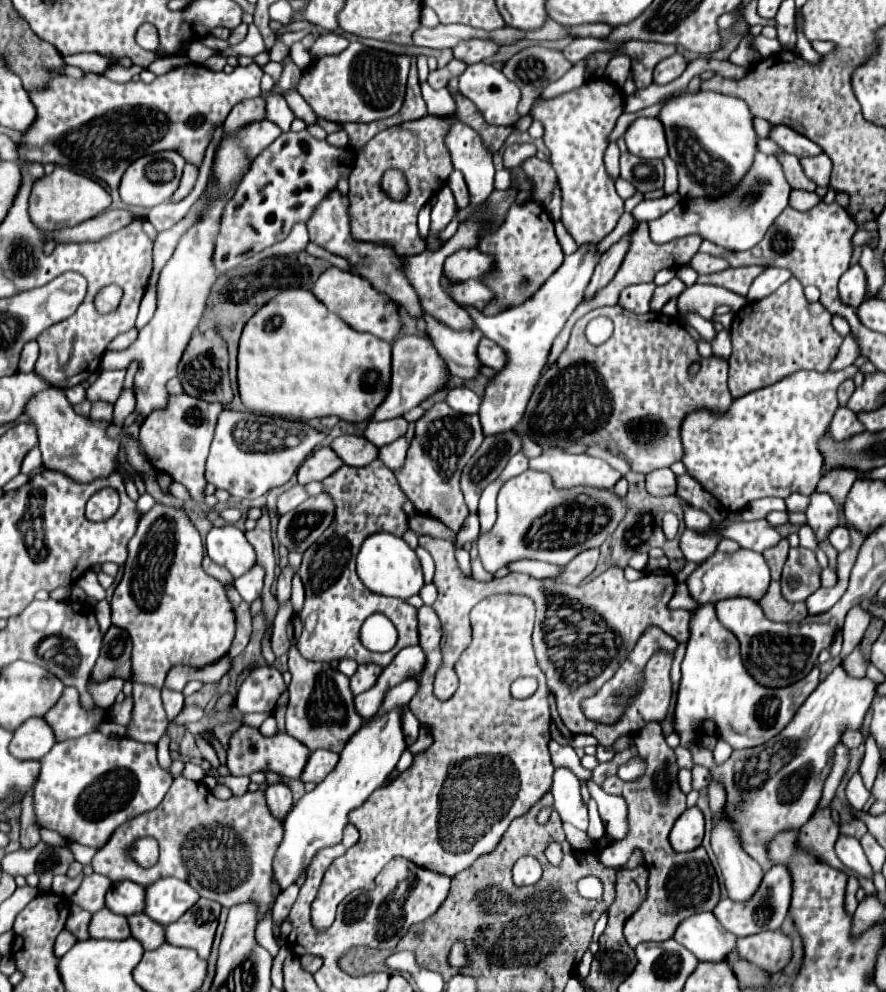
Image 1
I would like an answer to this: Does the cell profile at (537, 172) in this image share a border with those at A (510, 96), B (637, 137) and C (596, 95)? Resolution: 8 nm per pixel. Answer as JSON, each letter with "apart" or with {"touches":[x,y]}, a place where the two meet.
{"A":"apart","B":"apart","C":{"touches":[554,171]}}

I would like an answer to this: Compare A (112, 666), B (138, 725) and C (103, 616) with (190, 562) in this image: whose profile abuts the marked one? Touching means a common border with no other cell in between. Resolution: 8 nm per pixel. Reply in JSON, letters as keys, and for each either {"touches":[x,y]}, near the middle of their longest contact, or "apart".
{"A":{"touches":[131,646]},"B":{"touches":[146,683]},"C":{"touches":[110,614]}}

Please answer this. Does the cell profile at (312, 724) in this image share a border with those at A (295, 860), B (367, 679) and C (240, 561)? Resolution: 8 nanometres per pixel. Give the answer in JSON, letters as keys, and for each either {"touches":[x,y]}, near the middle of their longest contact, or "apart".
{"A":{"touches":[351,736]},"B":{"touches":[350,688]},"C":"apart"}

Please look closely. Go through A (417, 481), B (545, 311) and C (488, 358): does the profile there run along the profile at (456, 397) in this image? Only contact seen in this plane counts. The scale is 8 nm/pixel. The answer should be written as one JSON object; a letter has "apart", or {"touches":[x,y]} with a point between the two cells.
{"A":{"touches":[457,411]},"B":{"touches":[479,405]},"C":"apart"}

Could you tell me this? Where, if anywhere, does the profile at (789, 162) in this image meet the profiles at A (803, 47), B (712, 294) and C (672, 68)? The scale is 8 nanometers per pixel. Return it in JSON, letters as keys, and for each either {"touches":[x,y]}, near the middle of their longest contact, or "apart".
{"A":"apart","B":"apart","C":"apart"}

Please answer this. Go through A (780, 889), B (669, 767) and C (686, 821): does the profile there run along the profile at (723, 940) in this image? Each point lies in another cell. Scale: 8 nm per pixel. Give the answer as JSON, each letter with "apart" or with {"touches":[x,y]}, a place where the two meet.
{"A":{"touches":[723,926]},"B":{"touches":[688,918]},"C":"apart"}

